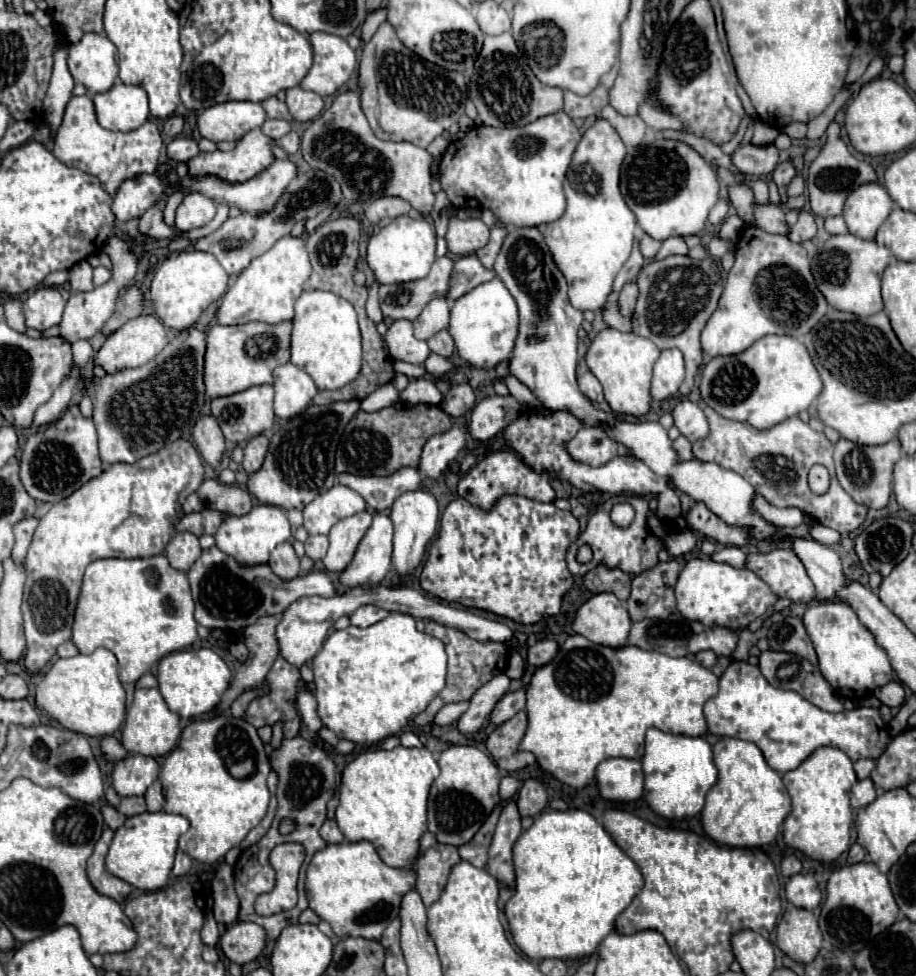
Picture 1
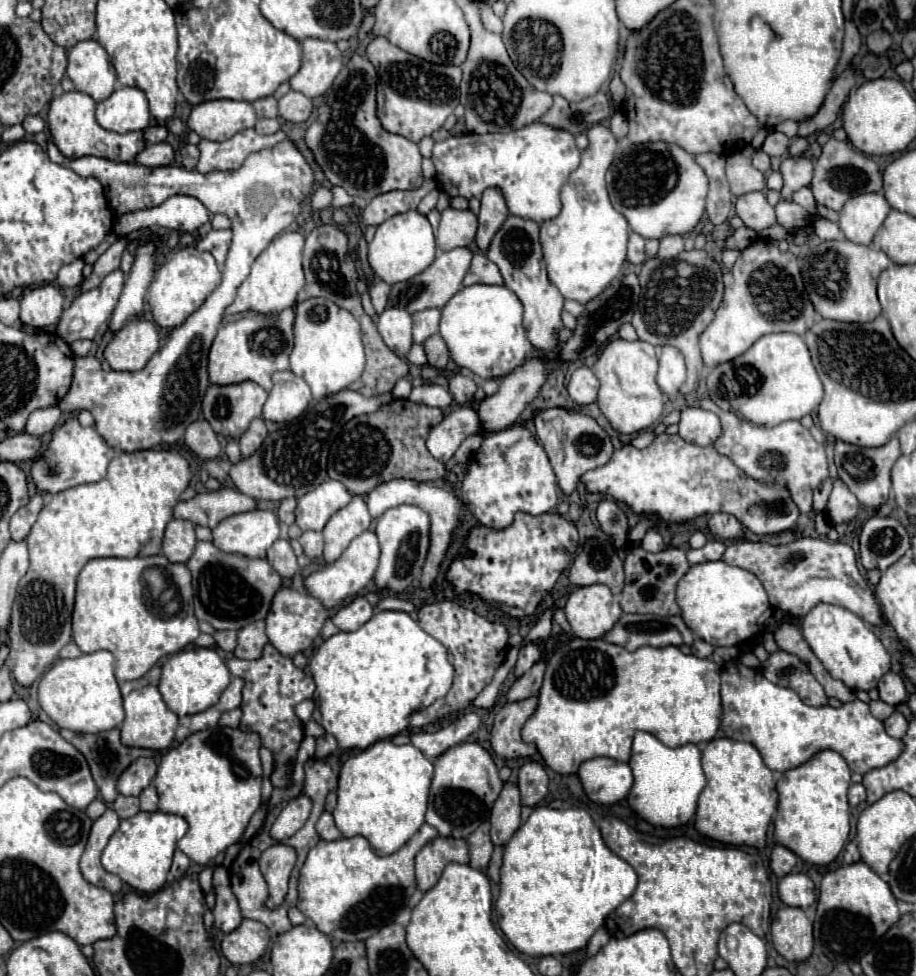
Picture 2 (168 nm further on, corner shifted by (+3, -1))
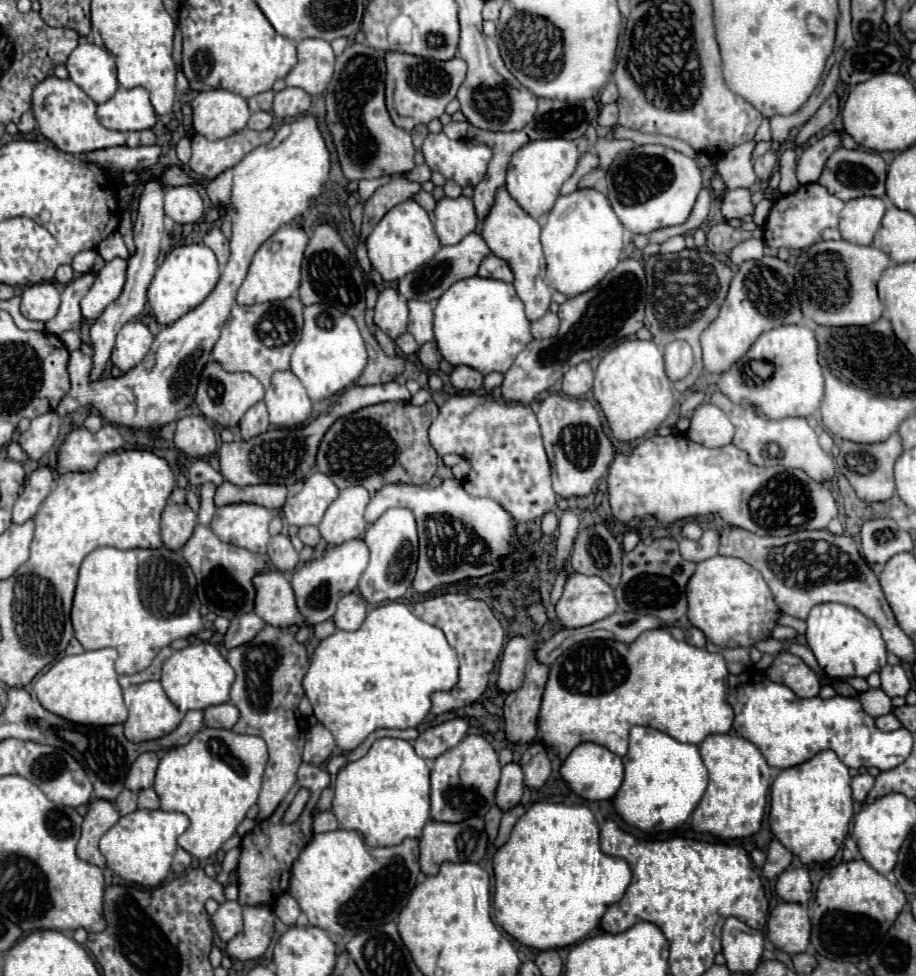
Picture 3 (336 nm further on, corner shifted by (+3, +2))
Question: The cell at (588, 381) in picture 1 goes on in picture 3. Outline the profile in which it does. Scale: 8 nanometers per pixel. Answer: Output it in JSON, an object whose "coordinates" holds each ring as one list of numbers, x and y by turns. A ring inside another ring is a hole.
{"coordinates":[[578,363,564,373,562,393,566,393,568,397,582,397,582,395,586,395,586,391,592,389,592,381,594,381,594,373,592,373,590,365]]}

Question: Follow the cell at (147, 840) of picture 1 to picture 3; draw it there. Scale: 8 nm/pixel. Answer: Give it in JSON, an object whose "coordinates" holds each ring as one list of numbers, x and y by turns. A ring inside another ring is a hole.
{"coordinates":[[138,809,130,815,120,817,120,821,100,839,100,853,106,857,106,865,124,881,156,887,168,877,170,863,178,847,176,839,188,829,188,825,190,819,184,813]]}

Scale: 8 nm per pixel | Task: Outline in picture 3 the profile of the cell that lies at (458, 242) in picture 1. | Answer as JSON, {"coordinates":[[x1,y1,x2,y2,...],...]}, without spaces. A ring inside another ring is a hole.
{"coordinates":[[442,197,434,209,434,227,442,245,456,245,478,225,474,203,470,197]]}

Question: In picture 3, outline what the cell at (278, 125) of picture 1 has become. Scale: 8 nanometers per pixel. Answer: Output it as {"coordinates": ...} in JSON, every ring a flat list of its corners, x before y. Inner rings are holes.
{"coordinates":[[264,111,252,113,250,119,248,119,248,127,250,127,250,129,256,129,256,131,270,129,270,125,272,125,272,115,270,115,270,113,264,113]]}

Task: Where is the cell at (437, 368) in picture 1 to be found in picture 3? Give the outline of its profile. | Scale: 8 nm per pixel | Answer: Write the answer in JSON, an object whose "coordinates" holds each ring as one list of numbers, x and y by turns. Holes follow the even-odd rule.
{"coordinates":[[404,333,404,335,396,337,394,343,400,347,400,351,402,351,404,355,412,355,412,353,418,351,418,345,416,345,416,341,414,341,414,337,412,337,410,333]]}

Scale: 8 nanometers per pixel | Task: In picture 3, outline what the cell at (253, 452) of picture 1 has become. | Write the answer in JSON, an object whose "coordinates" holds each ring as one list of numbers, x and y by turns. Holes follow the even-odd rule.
{"coordinates":[[258,401,242,417,240,433,242,433,242,439,250,439,250,437,264,433,266,429,268,429,268,411,266,411,264,401]]}

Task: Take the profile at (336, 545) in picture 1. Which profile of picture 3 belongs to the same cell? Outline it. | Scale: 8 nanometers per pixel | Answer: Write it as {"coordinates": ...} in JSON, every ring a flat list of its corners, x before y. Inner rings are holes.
{"coordinates":[[360,485,342,489,340,495,330,503,318,525,320,535,330,545,342,545,350,539,358,539,366,531,364,509,370,501,370,493]]}

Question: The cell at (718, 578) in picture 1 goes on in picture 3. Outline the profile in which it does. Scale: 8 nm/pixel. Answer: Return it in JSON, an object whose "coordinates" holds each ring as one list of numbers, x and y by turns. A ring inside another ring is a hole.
{"coordinates":[[710,557,698,563,686,587,688,619,716,647,752,647,772,635,780,609,762,575,738,557]]}

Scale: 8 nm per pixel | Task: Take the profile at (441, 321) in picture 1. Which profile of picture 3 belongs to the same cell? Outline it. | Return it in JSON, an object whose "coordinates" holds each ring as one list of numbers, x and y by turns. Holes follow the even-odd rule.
{"coordinates":[[410,301,410,321,408,331,416,339,418,345,430,343,434,339,432,333,432,319,434,319,434,305,428,301]]}

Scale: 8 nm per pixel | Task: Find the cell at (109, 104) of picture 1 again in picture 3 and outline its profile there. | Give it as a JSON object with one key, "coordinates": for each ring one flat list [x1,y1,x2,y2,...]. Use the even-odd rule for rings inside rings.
{"coordinates":[[120,87,112,99,98,105,98,121,114,131,144,131,154,127,156,113,146,89]]}

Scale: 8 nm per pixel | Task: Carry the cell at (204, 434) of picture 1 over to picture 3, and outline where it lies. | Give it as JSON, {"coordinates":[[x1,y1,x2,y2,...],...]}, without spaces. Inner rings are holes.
{"coordinates":[[202,415,178,419,174,445,190,457,208,457,218,449,218,435]]}

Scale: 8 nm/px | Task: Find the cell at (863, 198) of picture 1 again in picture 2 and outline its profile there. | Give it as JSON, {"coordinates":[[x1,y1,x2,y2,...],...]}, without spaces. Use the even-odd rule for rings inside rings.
{"coordinates":[[878,192,852,196,840,214,840,230,850,242,872,244,876,230,890,212,890,204]]}

